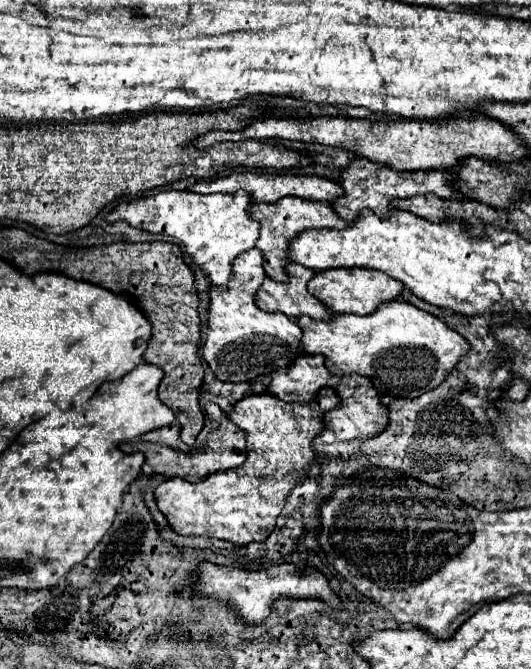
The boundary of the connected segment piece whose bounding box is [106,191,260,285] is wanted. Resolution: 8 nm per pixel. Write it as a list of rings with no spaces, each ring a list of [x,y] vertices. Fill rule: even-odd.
[[[162,191],[154,197],[130,199],[122,201],[112,213],[108,213],[106,221],[126,221],[136,229],[148,233],[164,233],[178,239],[192,263],[196,263],[212,285],[224,285],[228,277],[232,277],[232,259],[254,247],[260,225],[248,217],[248,205],[252,199],[248,193],[238,191],[232,195],[198,195],[190,191]]]

